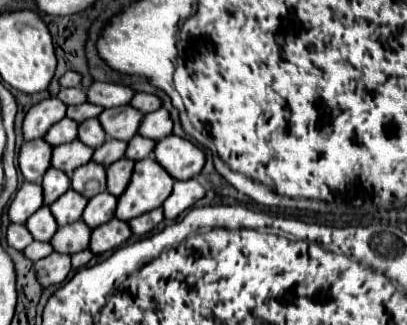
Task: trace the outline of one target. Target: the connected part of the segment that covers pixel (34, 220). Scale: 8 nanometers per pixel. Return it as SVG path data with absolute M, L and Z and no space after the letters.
M42 206L40 210L36 210L28 218L26 226L28 226L28 232L32 234L32 238L38 240L38 242L50 242L50 238L58 230L58 224L56 224L54 216L50 214L50 208L48 206Z

